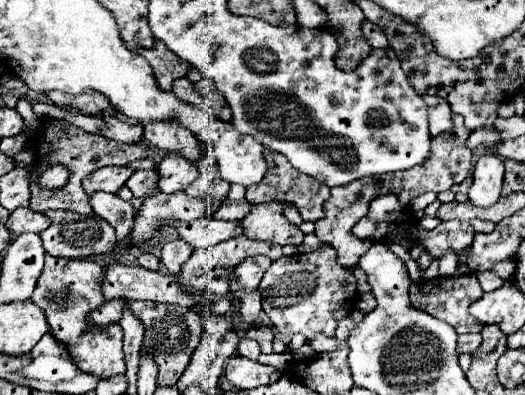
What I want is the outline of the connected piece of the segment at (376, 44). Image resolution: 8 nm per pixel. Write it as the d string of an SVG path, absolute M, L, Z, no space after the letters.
M367 19L362 24L363 35L367 43L373 48L386 48L388 47L388 39L378 26L369 22Z

